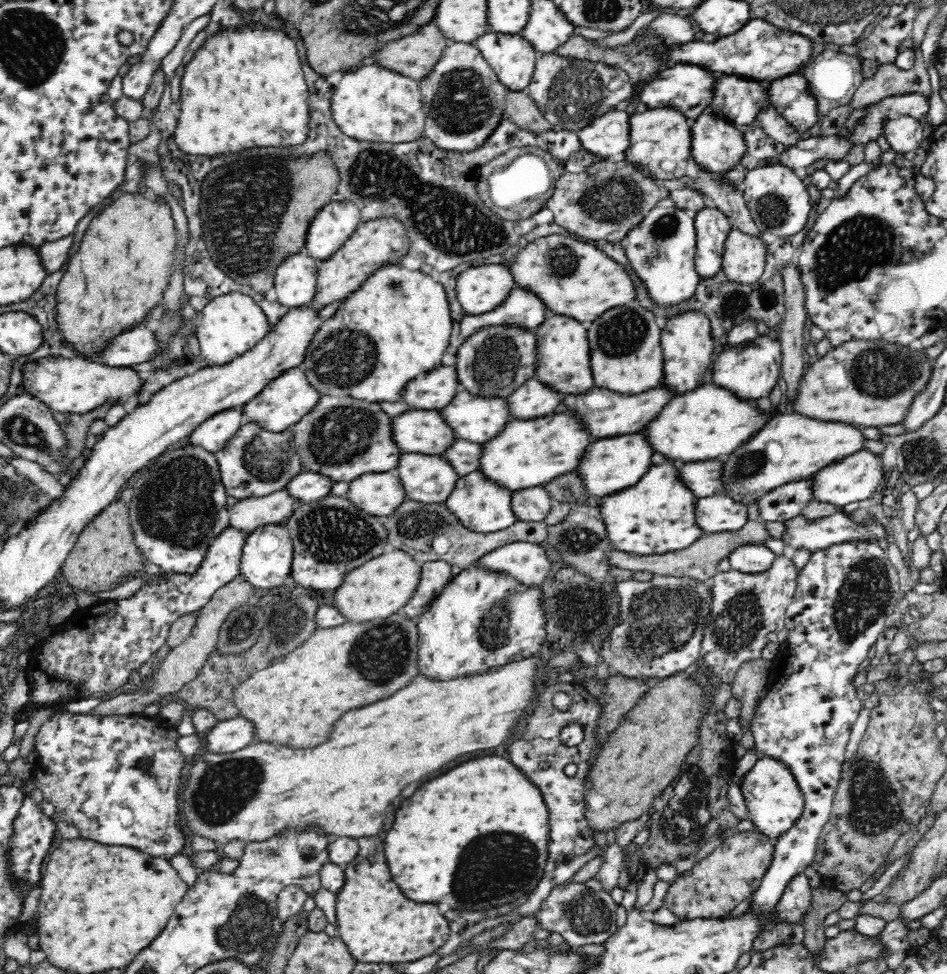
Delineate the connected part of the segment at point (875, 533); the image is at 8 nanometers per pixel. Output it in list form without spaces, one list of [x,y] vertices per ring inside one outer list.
[[[844,510],[836,511],[834,514],[818,519],[808,519],[802,515],[796,516],[786,521],[786,527],[788,527],[788,532],[782,536],[784,544],[796,549],[805,548],[812,553],[832,544],[842,544],[842,542],[877,543],[880,540],[886,540],[890,536],[890,530],[884,526],[884,523],[880,523],[878,519],[874,518],[874,515],[868,514],[862,522],[856,522]]]

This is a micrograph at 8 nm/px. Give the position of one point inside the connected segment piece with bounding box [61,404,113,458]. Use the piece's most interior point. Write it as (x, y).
(77, 428)

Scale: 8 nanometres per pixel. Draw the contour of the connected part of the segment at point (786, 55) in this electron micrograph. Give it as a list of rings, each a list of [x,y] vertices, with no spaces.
[[[755,17],[745,24],[744,28],[730,36],[712,42],[680,43],[678,48],[674,48],[672,52],[664,55],[664,59],[672,59],[677,63],[699,64],[701,67],[718,71],[720,74],[736,75],[768,84],[798,72],[812,58],[814,58],[814,44],[810,37],[785,31],[766,20]]]

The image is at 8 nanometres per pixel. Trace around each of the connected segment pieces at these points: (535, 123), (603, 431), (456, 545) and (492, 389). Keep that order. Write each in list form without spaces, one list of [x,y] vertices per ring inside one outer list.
[[[510,89],[506,97],[506,106],[505,115],[520,128],[538,131],[538,133],[553,128],[525,89]]]
[[[666,382],[636,394],[622,394],[609,391],[608,388],[595,386],[590,391],[578,395],[566,393],[560,409],[570,408],[578,411],[589,425],[592,435],[598,439],[603,439],[604,437],[644,431],[648,425],[656,420],[656,416],[660,416],[664,406],[678,395],[678,391],[668,387]]]
[[[412,499],[406,502],[390,517],[384,518],[388,529],[388,546],[404,549],[415,557],[419,563],[443,560],[456,569],[467,569],[476,564],[480,558],[495,551],[505,544],[516,541],[541,543],[548,538],[549,526],[560,524],[570,514],[572,504],[553,499],[552,510],[544,521],[528,522],[518,519],[512,526],[494,532],[478,532],[465,525],[456,513],[448,509],[446,503],[423,503]]]
[[[484,325],[460,346],[456,368],[461,386],[472,394],[508,398],[520,385],[536,377],[538,359],[539,337],[535,329],[522,325]]]

